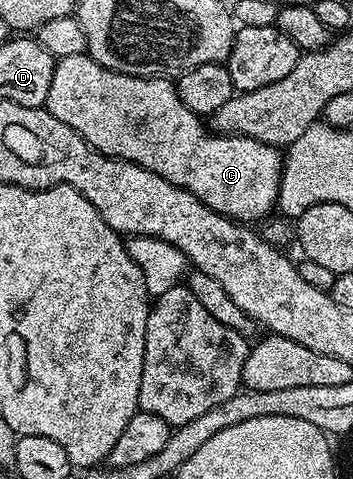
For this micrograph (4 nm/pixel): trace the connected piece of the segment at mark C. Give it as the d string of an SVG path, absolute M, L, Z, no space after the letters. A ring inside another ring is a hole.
M87 53L66 56L59 59L54 68L46 109L62 120L62 124L74 128L74 132L81 134L100 153L110 158L121 158L124 162L133 162L170 180L170 184L189 190L198 201L237 223L256 224L259 218L267 219L267 214L277 209L280 177L284 171L281 151L237 133L223 136L208 134L209 127L205 119L182 104L175 81L167 77L139 78L116 72L104 68L89 58Z

